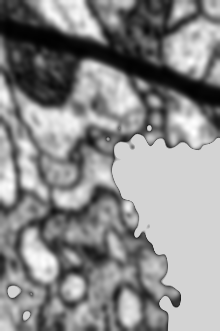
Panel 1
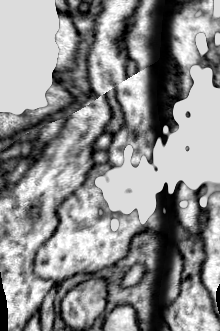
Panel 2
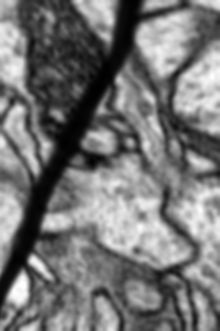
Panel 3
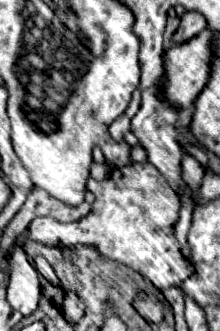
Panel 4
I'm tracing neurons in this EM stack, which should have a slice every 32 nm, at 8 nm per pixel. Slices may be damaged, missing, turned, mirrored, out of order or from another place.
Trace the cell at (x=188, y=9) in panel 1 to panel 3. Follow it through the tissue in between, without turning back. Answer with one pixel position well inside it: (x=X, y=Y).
(x=155, y=0)

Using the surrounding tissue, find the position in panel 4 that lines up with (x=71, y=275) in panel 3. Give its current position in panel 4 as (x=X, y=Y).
(x=76, y=282)

